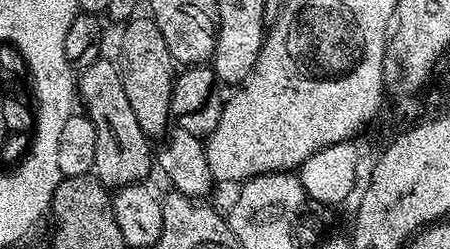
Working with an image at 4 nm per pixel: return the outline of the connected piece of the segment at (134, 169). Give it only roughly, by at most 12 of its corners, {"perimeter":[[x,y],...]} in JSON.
{"perimeter":[[102,56],[75,85],[95,124],[92,173],[107,188],[155,170],[116,61]]}

